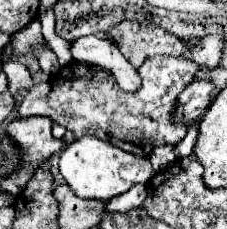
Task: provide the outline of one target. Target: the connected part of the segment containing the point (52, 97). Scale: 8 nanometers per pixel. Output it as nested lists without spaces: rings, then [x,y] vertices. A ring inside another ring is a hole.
[[[149,57],[141,67],[139,75],[143,85],[137,93],[125,93],[119,89],[116,79],[110,71],[93,77],[75,79],[73,83],[57,79],[55,83],[39,83],[27,89],[23,103],[19,105],[19,117],[49,117],[65,129],[73,131],[75,137],[95,135],[105,137],[111,143],[119,145],[125,151],[137,151],[139,155],[149,155],[153,145],[177,145],[187,127],[181,119],[173,119],[173,103],[177,103],[177,95],[185,89],[201,67],[197,63],[189,63],[189,59],[179,57]]]

